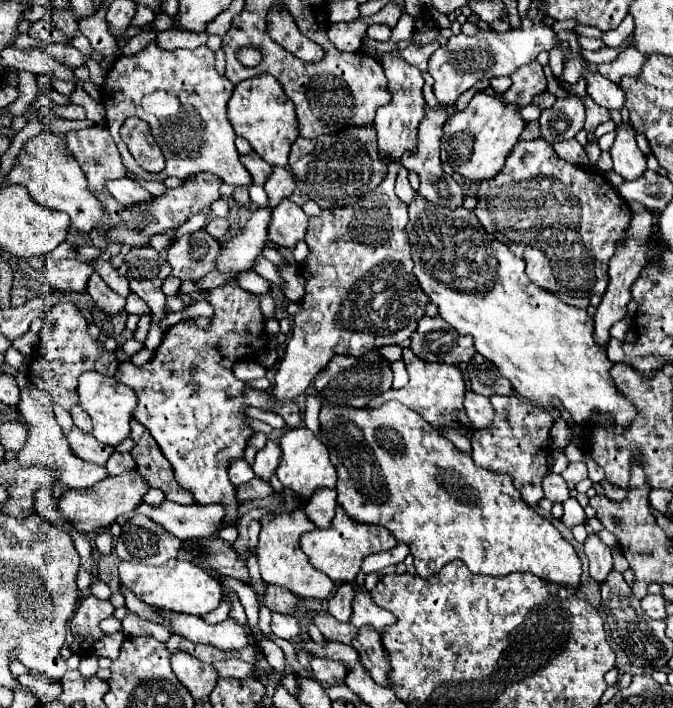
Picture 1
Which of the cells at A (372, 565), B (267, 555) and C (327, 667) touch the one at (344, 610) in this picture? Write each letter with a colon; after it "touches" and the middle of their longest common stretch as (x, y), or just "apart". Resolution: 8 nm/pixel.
A: apart
B: touches (332, 593)
C: apart

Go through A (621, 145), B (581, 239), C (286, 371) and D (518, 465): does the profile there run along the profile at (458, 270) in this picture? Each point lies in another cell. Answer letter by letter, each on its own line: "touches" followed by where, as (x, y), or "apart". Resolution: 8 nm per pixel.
A: apart
B: touches (512, 254)
C: touches (412, 257)
D: touches (534, 403)

